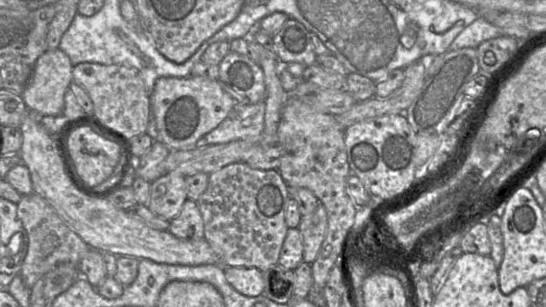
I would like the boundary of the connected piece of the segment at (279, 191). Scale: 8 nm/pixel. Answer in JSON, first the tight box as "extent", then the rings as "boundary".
{"extent":[196,162,291,271],"boundary":[[[244,162],[229,164],[209,174],[206,191],[196,201],[204,221],[204,239],[211,245],[224,267],[257,268],[266,271],[278,264],[289,227],[285,212],[291,199],[289,186],[276,169],[254,169]]]}

